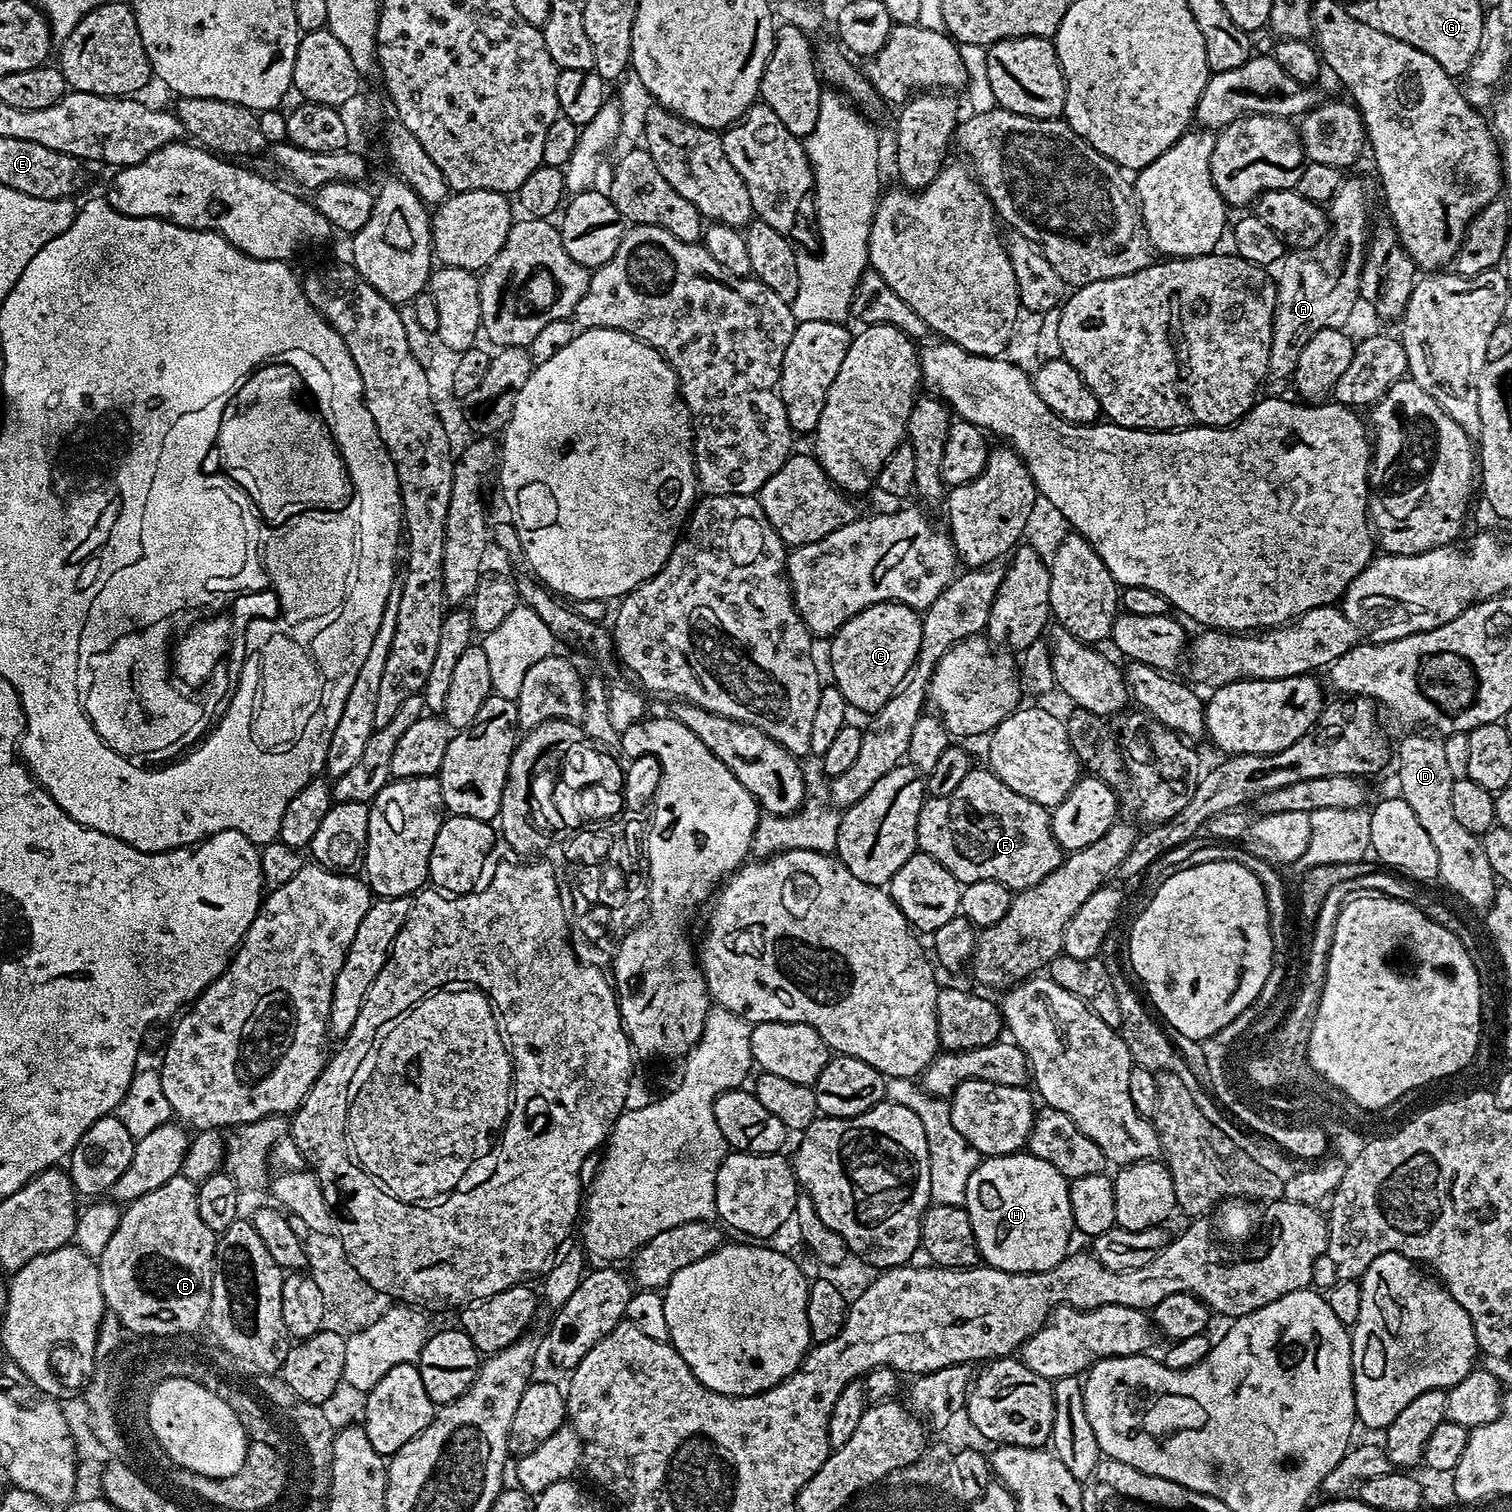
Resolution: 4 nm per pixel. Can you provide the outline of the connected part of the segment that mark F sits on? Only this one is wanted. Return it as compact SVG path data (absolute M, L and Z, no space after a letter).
M984 766L973 767L953 793L928 796L925 799L918 814L916 847L942 866L946 866L946 870L950 870L950 874L955 880L959 880L961 885L983 880L1002 882L1007 888L1011 888L1013 893L1036 888L1042 878L1046 878L1046 874L1054 874L1054 870L1058 870L1066 855L1054 838L1049 809L1038 802L1030 802L1030 798L1022 798L1022 794L1014 794L1014 790L1006 786L1006 782L1002 782Z

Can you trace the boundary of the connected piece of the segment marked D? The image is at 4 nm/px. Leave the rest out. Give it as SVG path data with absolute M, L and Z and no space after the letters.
M1412 734L1406 737L1398 748L1398 782L1401 799L1407 802L1422 830L1430 837L1434 850L1438 853L1439 868L1448 868L1448 877L1442 881L1443 887L1460 896L1468 905L1480 910L1491 904L1498 881L1482 851L1479 837L1464 826L1459 825L1454 817L1451 805L1453 782L1450 769L1443 754L1443 741L1427 734Z

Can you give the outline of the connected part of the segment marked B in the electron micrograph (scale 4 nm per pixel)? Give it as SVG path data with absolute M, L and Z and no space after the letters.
M183 1174L170 1178L170 1182L166 1182L166 1186L158 1186L158 1190L150 1190L150 1194L142 1194L142 1198L138 1198L133 1204L127 1205L120 1213L120 1221L118 1226L114 1230L114 1234L110 1238L110 1242L106 1242L106 1250L102 1250L102 1254L98 1257L98 1263L100 1265L100 1281L102 1282L102 1294L104 1295L104 1302L109 1313L112 1313L121 1320L123 1327L127 1329L129 1333L141 1332L144 1336L184 1336L187 1332L196 1332L199 1328L205 1327L208 1311L210 1310L210 1290L212 1289L212 1261L216 1258L216 1242L218 1239L217 1233L210 1230L210 1226L206 1226L206 1222L202 1222L202 1218L198 1218L198 1202L196 1201L196 1189L197 1185L193 1181L187 1180Z

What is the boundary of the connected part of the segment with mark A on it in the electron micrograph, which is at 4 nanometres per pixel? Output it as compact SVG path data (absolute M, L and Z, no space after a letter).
M1358 178L1341 181L1328 204L1329 229L1309 252L1296 250L1281 261L1276 274L1275 316L1272 319L1268 376L1272 380L1289 379L1307 342L1319 330L1343 328L1359 298L1361 268L1370 235L1368 192Z

